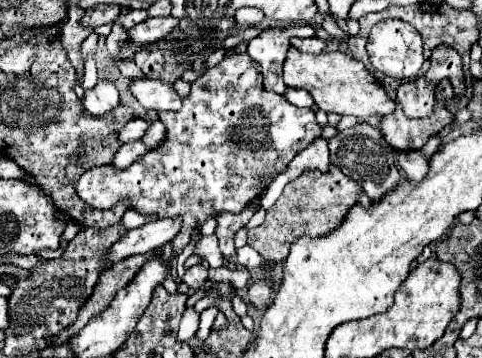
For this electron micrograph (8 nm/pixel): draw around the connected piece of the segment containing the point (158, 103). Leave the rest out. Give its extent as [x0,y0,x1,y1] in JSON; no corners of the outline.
[131,79,181,111]

